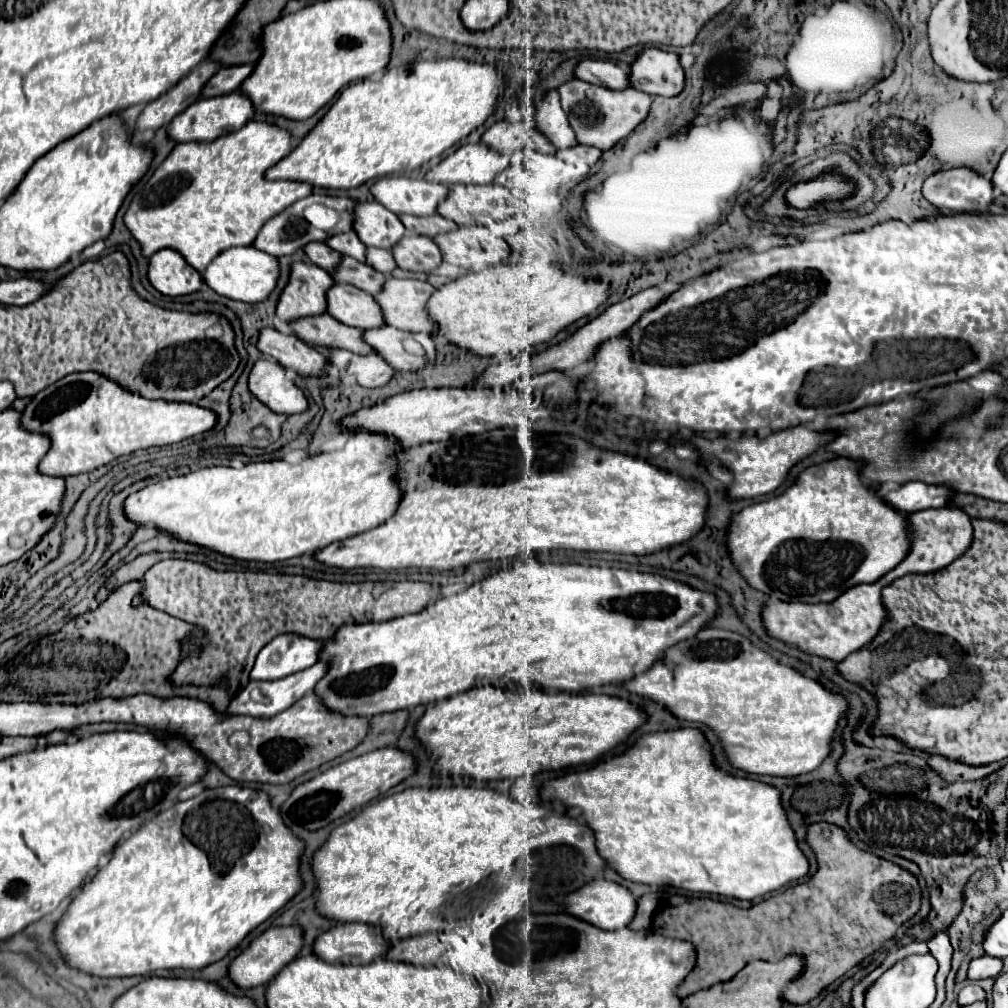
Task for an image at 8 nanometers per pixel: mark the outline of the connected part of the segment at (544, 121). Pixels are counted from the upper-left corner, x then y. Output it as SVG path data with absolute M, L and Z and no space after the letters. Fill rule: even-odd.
M548 92L536 106L534 112L534 120L538 130L558 148L558 150L566 150L578 144L576 134L558 102L558 94L556 92Z

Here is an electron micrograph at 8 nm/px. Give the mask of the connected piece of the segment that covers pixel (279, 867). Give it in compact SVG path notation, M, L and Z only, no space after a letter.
M224 786L224 788L210 788L204 790L200 796L194 796L186 802L178 802L172 808L164 810L162 814L154 816L150 822L146 822L136 834L132 834L128 840L122 840L112 860L98 870L98 874L82 886L82 892L78 892L72 898L72 904L68 908L68 914L58 922L56 926L56 938L60 944L62 954L70 962L70 966L80 968L84 972L96 974L96 976L136 976L136 974L150 974L154 970L162 968L204 968L216 960L222 960L228 956L230 950L238 948L240 942L256 930L260 924L270 920L276 912L280 912L302 888L302 872L300 872L300 858L306 850L306 842L298 838L286 824L280 814L278 806L272 806L272 800L266 792L246 788L246 786Z

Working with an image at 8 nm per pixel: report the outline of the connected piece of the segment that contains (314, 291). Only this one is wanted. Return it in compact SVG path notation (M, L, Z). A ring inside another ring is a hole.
M294 262L292 264L292 274L290 274L290 282L288 286L282 290L280 294L280 302L278 302L278 318L286 324L306 318L306 316L320 316L326 312L326 292L334 286L334 278L322 270L316 264L308 264L308 262Z

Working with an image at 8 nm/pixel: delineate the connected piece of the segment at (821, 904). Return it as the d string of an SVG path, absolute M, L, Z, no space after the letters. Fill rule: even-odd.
M828 822L810 824L806 840L818 856L818 872L808 882L788 888L780 896L766 898L760 904L754 904L746 910L712 898L690 898L682 894L674 894L668 898L668 902L656 916L656 932L660 932L662 936L688 940L698 950L698 966L694 968L690 978L680 986L682 998L698 990L706 990L716 982L726 982L728 978L734 978L752 960L778 960L786 954L796 952L806 954L808 964L802 978L796 978L794 982L790 982L790 986L786 986L784 1000L790 1004L808 1004L810 1000L820 996L828 984L844 976L866 956L874 954L886 940L894 938L902 924L906 924L910 918L916 916L916 912L920 912L924 892L920 880L910 870L904 870L902 866L890 860L884 860L858 848L848 838L844 828Z

